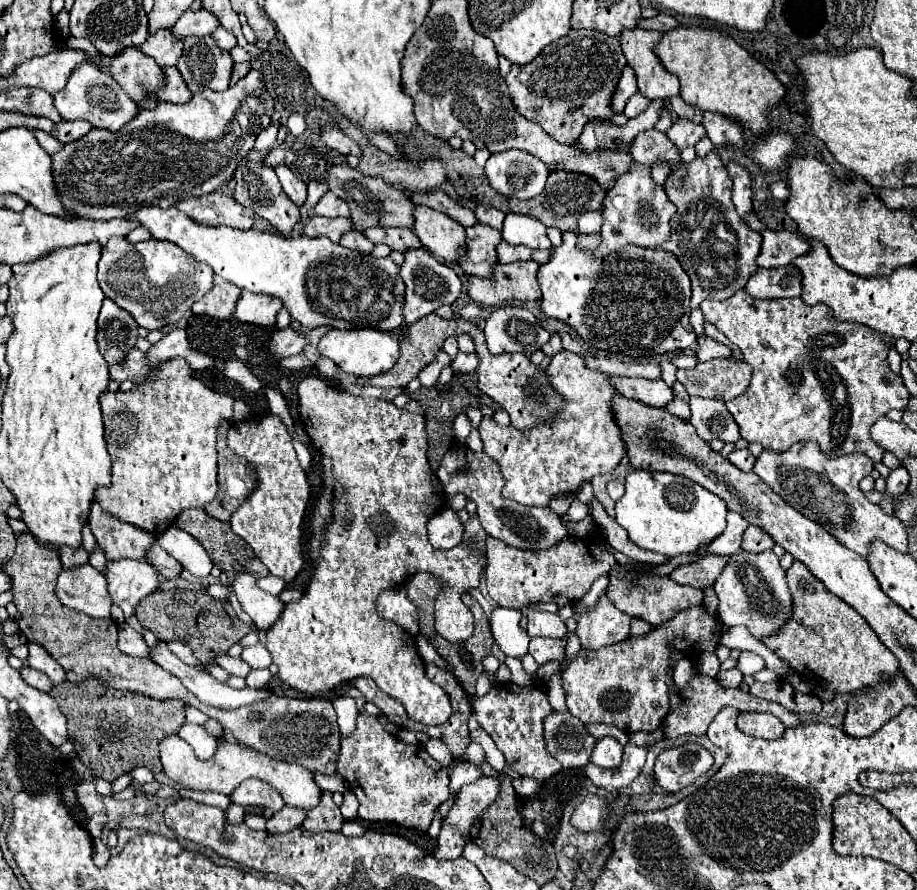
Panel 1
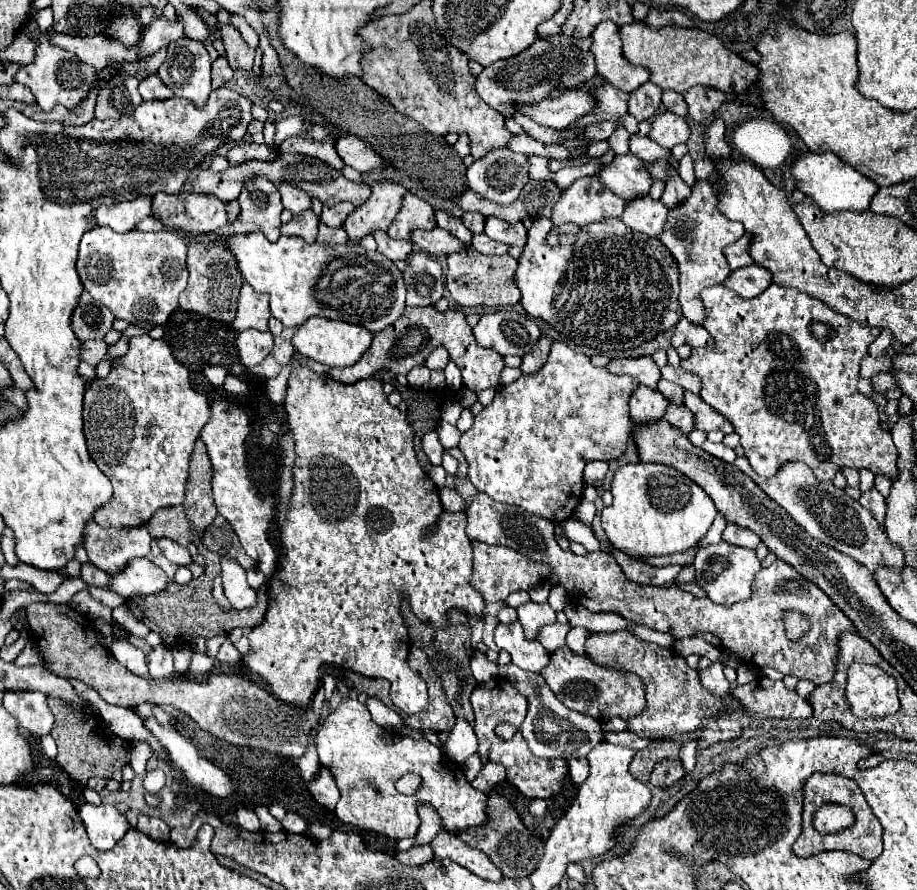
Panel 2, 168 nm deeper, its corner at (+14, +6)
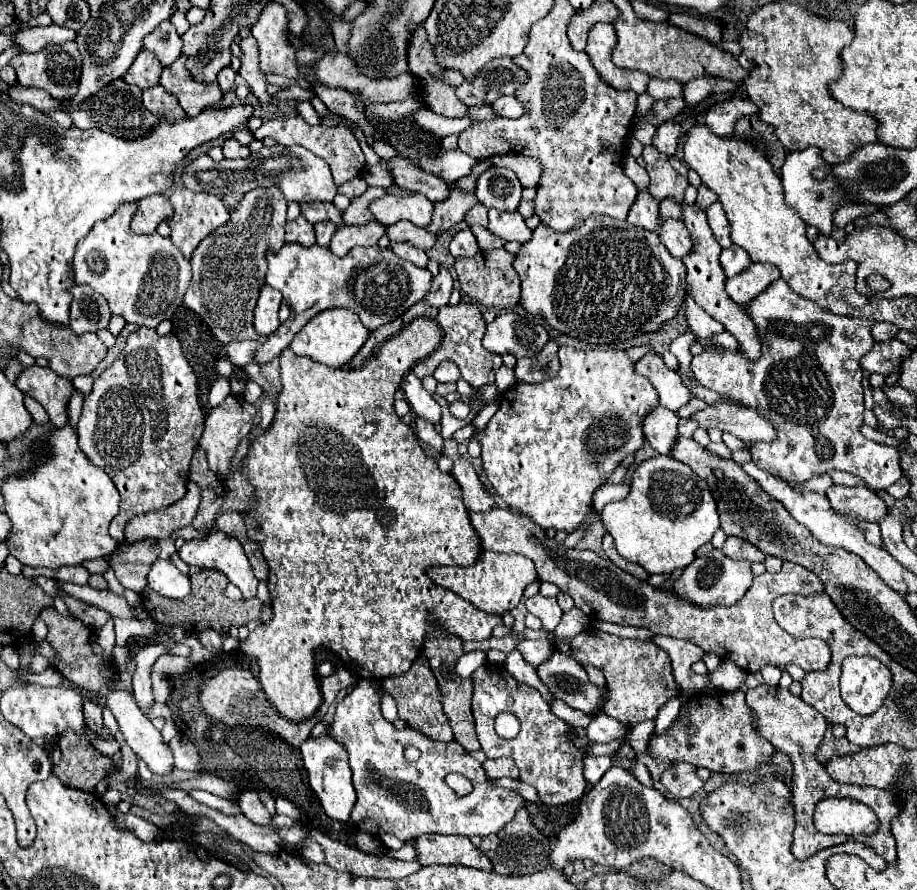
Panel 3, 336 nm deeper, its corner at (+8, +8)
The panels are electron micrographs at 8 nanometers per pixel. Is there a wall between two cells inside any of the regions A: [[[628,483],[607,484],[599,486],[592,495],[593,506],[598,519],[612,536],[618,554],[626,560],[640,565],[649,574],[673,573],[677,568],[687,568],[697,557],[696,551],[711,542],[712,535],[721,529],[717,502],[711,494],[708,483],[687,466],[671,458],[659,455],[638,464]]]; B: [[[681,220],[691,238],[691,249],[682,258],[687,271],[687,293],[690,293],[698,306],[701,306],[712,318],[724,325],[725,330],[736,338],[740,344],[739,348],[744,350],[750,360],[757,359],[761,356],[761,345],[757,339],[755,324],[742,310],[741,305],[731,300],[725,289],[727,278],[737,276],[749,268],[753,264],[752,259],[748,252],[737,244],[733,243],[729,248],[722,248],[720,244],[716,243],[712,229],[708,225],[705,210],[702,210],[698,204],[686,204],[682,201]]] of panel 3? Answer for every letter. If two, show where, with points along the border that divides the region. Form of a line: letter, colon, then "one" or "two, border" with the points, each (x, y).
A: two, border (629, 484), (627, 494), (622, 499), (609, 501), (597, 513)
B: two, border (723, 248), (720, 251), (719, 263), (727, 277)

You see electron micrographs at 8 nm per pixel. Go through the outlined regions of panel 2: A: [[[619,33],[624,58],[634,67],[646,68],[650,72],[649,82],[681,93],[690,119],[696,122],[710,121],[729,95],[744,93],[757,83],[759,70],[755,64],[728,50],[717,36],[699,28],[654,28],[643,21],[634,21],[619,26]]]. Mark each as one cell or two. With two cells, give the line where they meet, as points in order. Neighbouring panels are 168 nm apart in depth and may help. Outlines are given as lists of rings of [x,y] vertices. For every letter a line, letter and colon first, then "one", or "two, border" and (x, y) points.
A: two, border (681, 93), (699, 84), (720, 89), (728, 95)

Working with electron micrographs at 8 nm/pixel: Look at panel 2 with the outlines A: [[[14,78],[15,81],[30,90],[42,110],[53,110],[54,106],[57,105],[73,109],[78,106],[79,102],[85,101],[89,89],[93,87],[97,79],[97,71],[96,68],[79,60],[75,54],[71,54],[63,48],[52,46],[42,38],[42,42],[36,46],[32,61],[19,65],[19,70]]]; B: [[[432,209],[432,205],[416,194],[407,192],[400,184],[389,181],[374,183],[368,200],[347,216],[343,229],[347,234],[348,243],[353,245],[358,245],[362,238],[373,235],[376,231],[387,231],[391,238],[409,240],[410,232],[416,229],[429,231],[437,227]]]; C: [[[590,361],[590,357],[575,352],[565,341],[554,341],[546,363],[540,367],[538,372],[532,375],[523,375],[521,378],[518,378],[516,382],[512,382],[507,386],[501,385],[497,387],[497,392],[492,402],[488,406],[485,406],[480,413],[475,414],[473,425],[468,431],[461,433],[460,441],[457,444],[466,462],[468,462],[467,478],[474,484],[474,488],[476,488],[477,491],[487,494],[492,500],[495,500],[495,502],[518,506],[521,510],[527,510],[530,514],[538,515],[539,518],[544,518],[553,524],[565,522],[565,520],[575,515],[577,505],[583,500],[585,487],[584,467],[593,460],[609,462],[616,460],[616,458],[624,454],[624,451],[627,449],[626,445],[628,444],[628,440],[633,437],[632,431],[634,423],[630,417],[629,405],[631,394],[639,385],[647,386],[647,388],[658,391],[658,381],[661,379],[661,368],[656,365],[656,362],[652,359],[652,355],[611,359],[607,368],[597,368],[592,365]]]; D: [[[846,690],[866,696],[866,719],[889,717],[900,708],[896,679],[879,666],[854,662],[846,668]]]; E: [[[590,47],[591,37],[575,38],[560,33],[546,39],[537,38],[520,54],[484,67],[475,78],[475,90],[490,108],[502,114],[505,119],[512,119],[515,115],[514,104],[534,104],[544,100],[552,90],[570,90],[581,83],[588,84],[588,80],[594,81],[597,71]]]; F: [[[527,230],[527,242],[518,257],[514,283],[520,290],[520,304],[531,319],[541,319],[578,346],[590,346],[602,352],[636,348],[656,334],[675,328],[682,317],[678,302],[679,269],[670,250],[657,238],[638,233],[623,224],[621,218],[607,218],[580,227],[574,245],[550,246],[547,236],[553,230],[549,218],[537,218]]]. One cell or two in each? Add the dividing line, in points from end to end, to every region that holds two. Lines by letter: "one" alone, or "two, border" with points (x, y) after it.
A: one
B: two, border (406, 191), (401, 197), (401, 203), (393, 220), (387, 227), (387, 231)
C: two, border (606, 369), (617, 374), (630, 375), (639, 384)
D: one
E: one
F: one

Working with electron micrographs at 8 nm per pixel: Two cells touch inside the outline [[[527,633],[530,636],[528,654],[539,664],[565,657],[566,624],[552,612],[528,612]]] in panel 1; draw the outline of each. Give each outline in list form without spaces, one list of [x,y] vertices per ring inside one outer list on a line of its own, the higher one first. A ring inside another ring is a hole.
[[[528,612],[528,625],[527,633],[531,639],[534,638],[552,638],[552,639],[564,639],[567,627],[563,620],[559,616],[552,612]]]
[[[534,638],[530,639],[528,654],[539,664],[551,660],[562,661],[565,657],[565,639]]]

